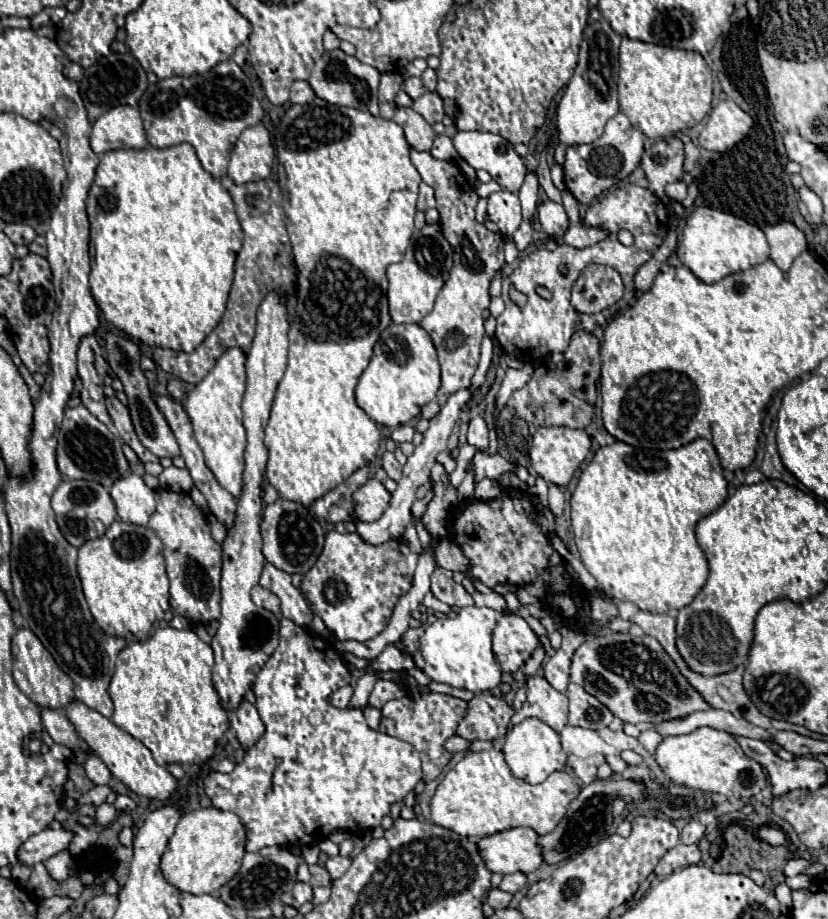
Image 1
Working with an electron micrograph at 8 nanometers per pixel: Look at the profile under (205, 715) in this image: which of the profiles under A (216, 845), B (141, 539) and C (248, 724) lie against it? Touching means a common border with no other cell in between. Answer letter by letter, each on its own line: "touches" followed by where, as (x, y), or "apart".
A: apart
B: touches (145, 638)
C: touches (228, 719)

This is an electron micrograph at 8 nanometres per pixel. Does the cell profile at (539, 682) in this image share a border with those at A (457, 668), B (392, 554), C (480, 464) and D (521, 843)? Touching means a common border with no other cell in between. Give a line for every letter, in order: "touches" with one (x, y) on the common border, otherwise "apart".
A: apart
B: apart
C: apart
D: apart

